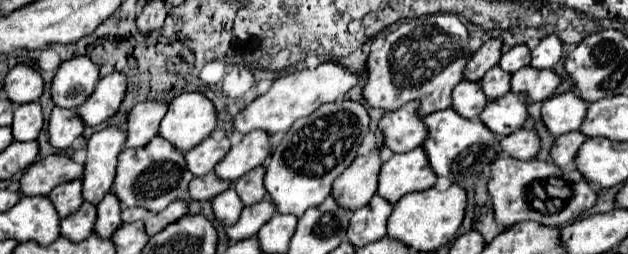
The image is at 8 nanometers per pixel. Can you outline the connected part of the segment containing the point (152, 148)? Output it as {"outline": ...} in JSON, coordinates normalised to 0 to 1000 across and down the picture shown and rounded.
{"outline":[[[247,535],[234,575],[196,591],[186,630],[180,748],[196,811],[228,811],[237,835],[253,835],[275,787],[298,787],[298,724],[307,693],[298,677],[291,606],[279,598],[279,583],[256,535]]]}

